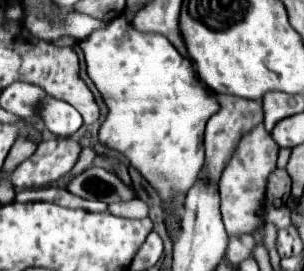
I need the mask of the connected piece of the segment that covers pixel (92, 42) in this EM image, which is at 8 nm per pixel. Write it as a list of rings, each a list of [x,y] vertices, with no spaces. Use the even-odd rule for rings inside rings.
[[[125,16],[111,20],[107,28],[93,32],[89,38],[79,42],[79,46],[85,54],[87,74],[109,108],[107,118],[97,134],[99,142],[121,152],[131,166],[137,168],[149,184],[153,184],[165,204],[165,210],[173,216],[177,206],[181,206],[179,200],[183,200],[191,184],[195,184],[203,168],[203,130],[207,120],[219,110],[219,102],[215,100],[217,94],[207,90],[203,82],[195,80],[195,72],[191,72],[191,60],[179,56],[175,46],[165,36],[143,34],[135,30]]]

